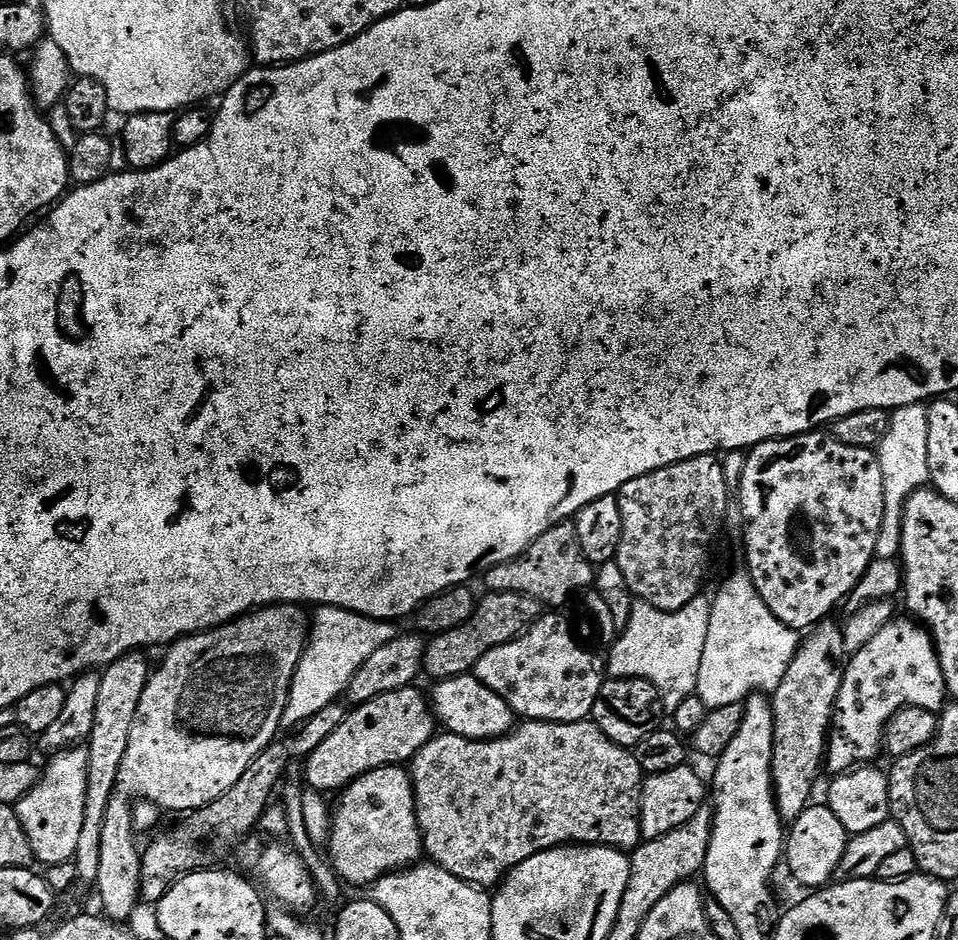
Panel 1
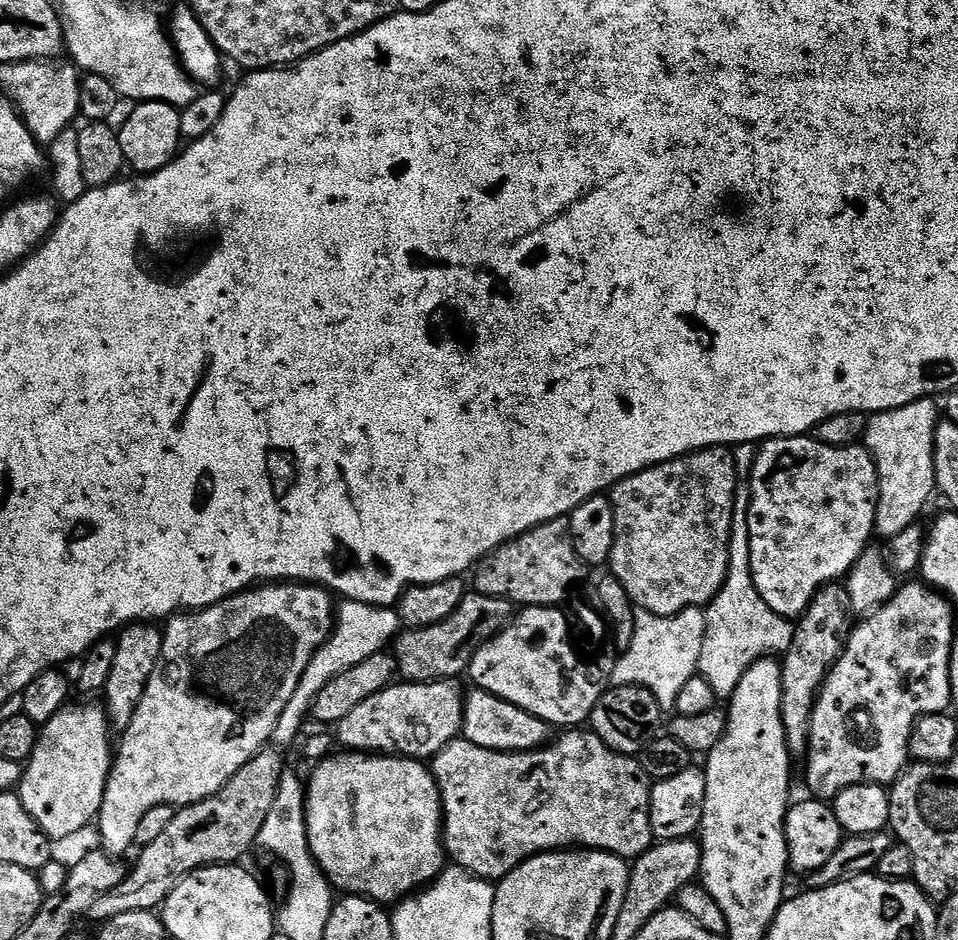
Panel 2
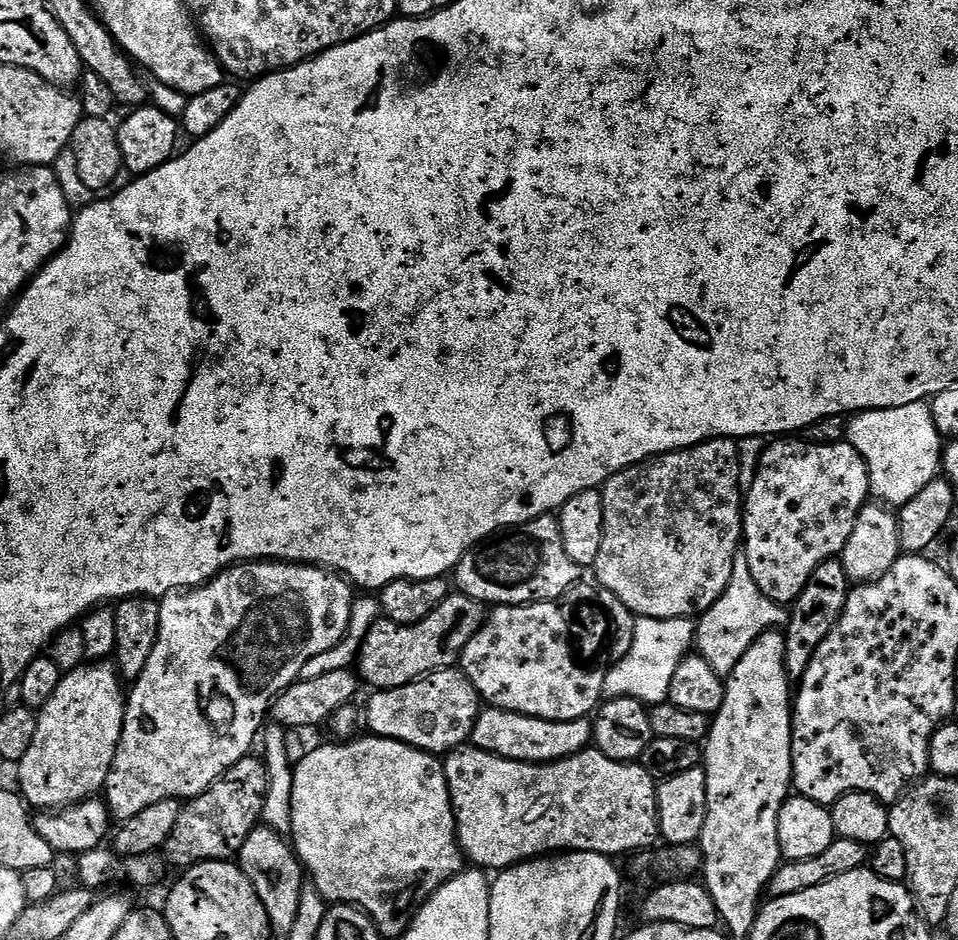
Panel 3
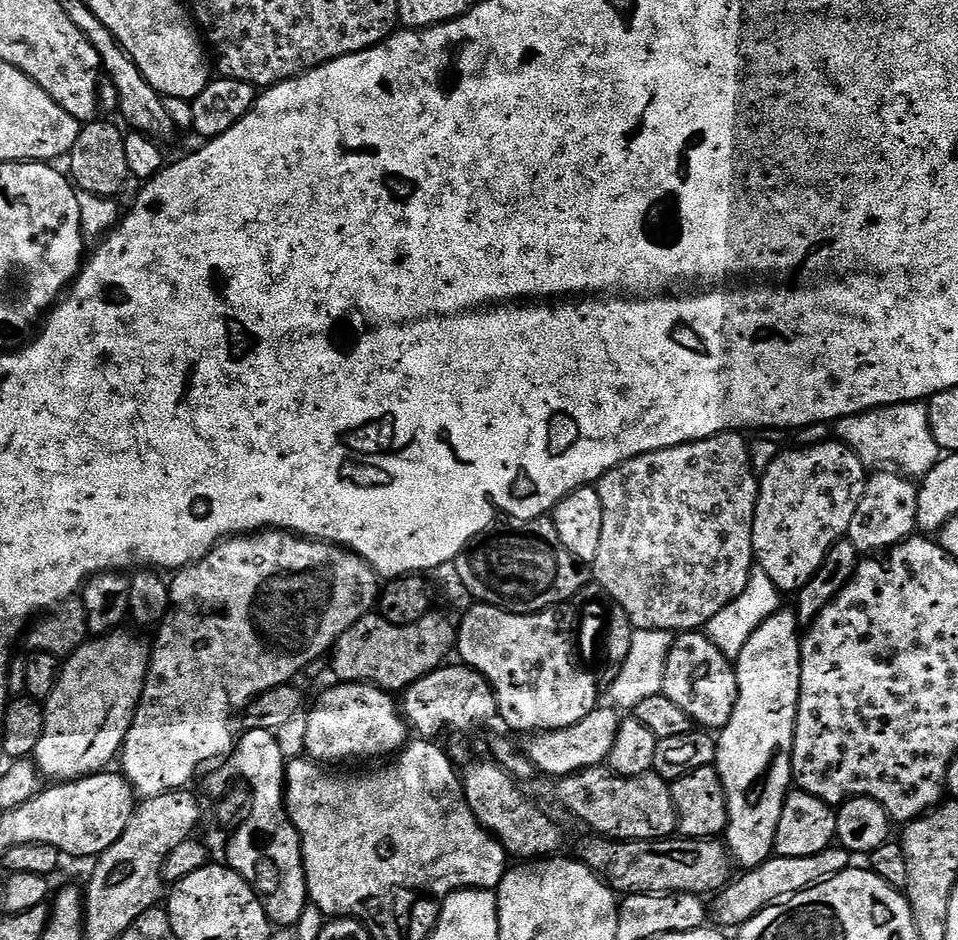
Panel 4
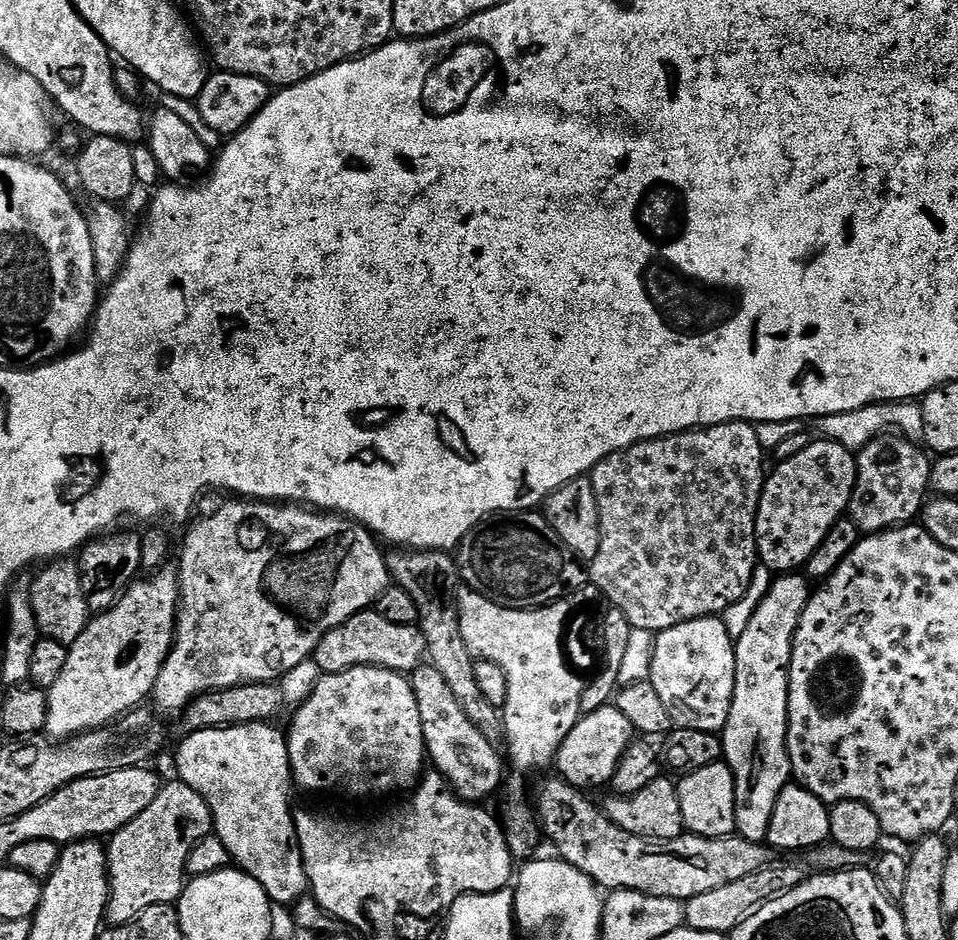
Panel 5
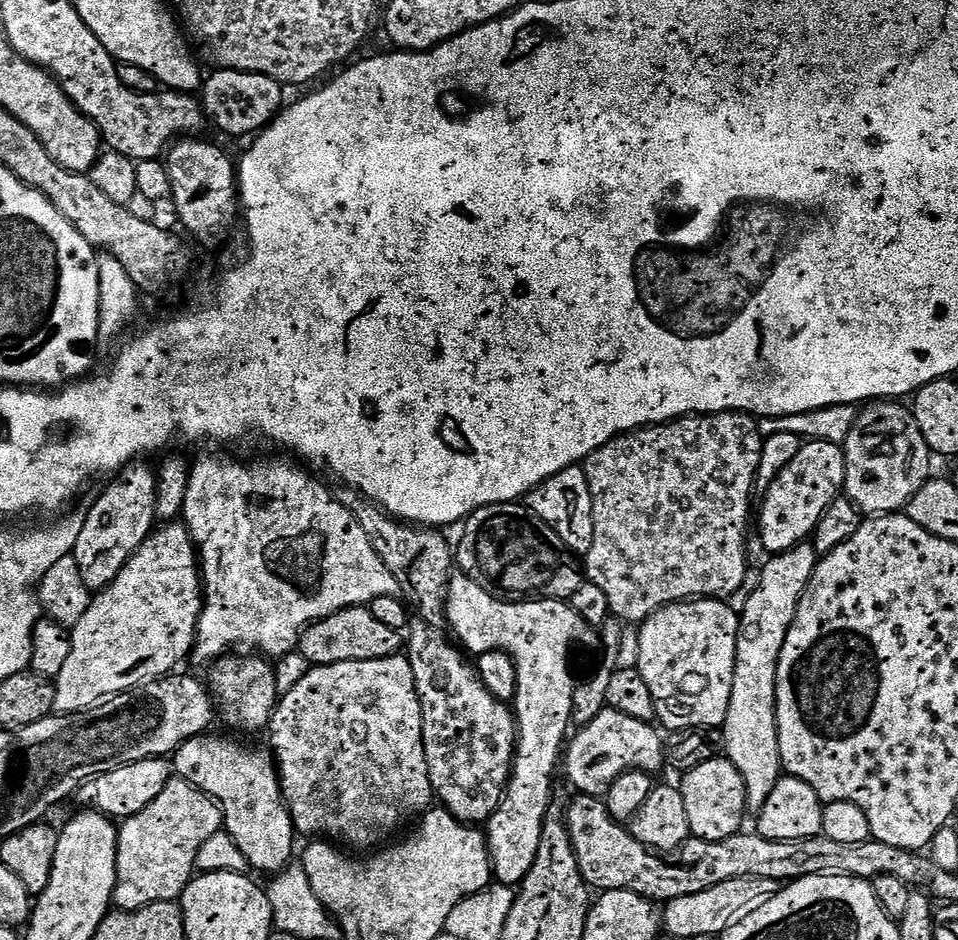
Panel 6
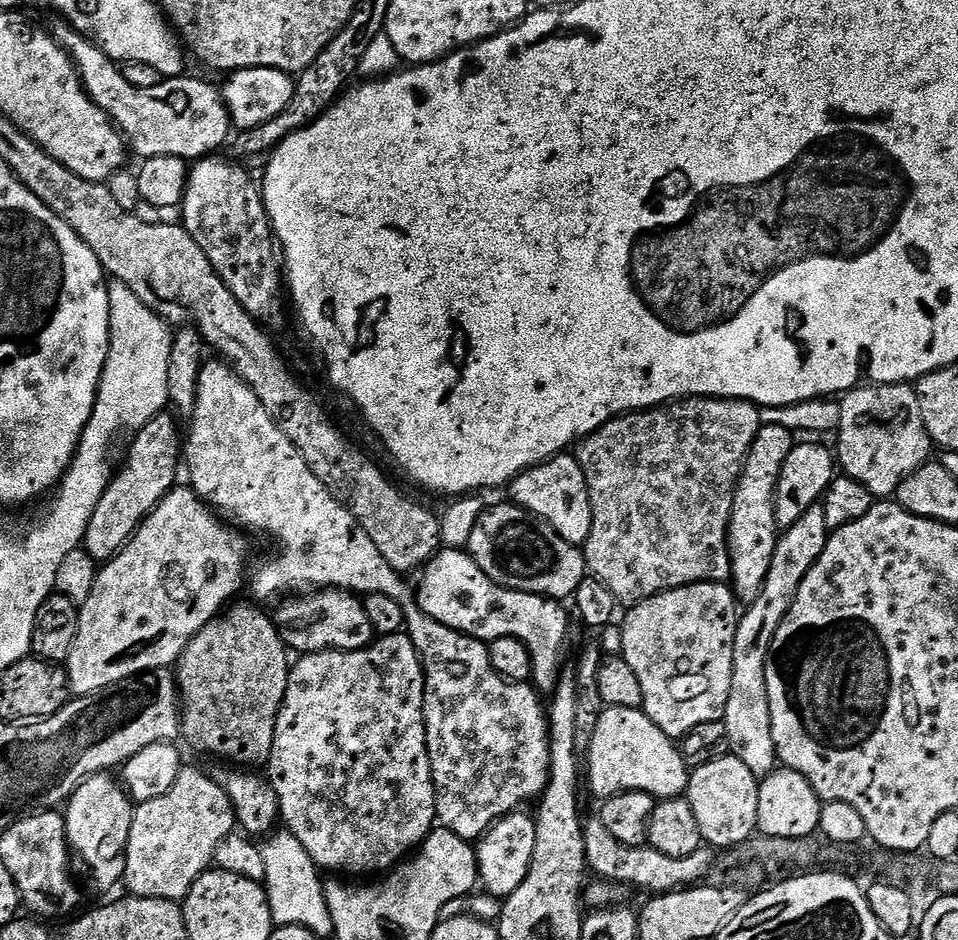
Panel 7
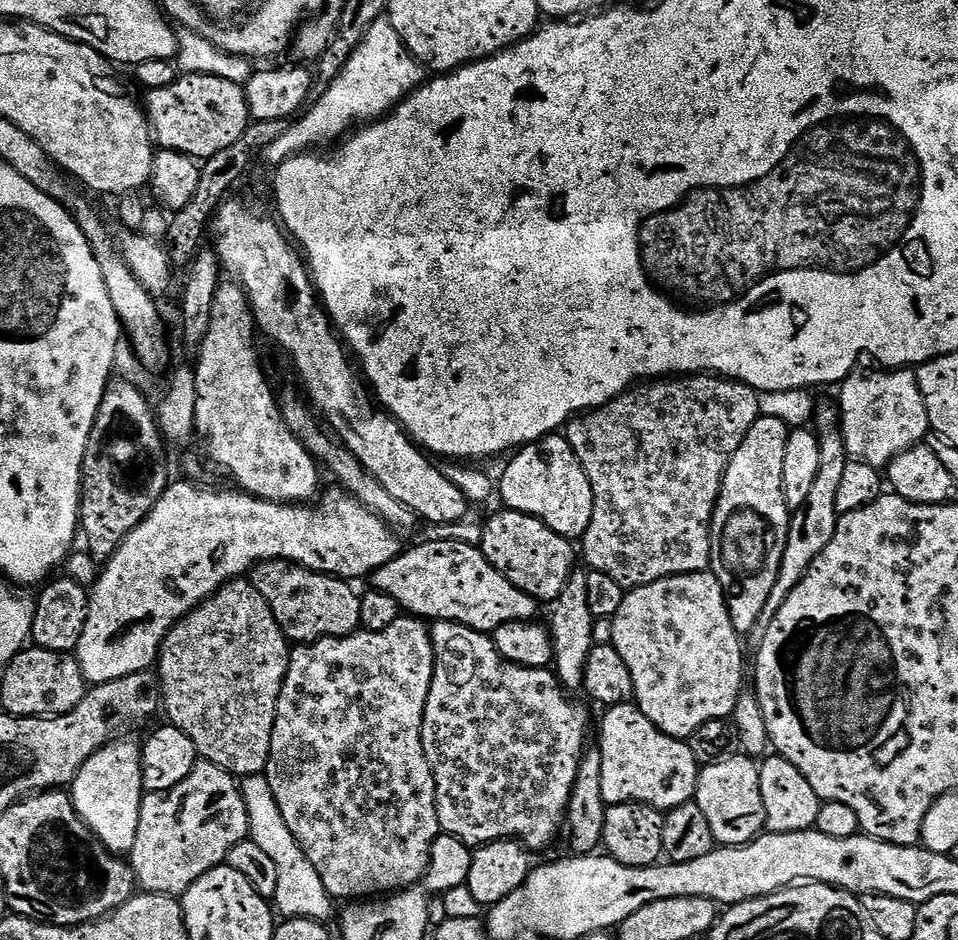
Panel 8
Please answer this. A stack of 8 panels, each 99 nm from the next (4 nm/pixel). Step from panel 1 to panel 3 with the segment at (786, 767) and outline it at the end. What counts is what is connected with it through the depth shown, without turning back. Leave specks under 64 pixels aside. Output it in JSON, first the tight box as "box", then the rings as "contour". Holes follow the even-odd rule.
{"box":[784,558,850,678],"contour":[[[833,558],[822,562],[814,574],[806,582],[802,594],[791,605],[784,641],[786,642],[786,670],[789,677],[799,678],[806,674],[810,666],[810,658],[822,646],[826,634],[834,630],[834,626],[842,618],[844,607],[848,601],[850,591],[850,581],[842,562],[838,558]]]}

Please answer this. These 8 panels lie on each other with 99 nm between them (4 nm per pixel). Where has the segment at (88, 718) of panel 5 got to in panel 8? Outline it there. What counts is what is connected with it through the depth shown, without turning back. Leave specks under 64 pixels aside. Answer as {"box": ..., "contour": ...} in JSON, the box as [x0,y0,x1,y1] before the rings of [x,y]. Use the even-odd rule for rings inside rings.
{"box":[74,482,402,686],"contour":[[[176,482],[169,483],[168,489],[164,491],[162,496],[158,498],[158,502],[150,510],[148,517],[146,517],[136,529],[125,537],[124,541],[116,547],[115,552],[107,557],[108,564],[99,569],[96,577],[96,583],[90,588],[88,594],[88,617],[86,618],[86,626],[80,635],[80,641],[74,653],[77,662],[80,664],[80,669],[84,675],[85,681],[89,685],[95,686],[97,684],[105,684],[106,682],[114,682],[118,678],[126,678],[135,672],[142,672],[151,669],[157,663],[160,655],[160,646],[163,644],[165,638],[168,637],[168,632],[173,625],[177,623],[183,616],[188,615],[192,609],[201,604],[202,601],[207,600],[212,596],[217,589],[221,588],[224,583],[229,580],[234,580],[243,577],[245,573],[256,567],[261,562],[269,560],[290,560],[294,564],[300,564],[303,568],[309,568],[311,572],[325,572],[327,576],[339,576],[342,580],[349,582],[357,582],[367,577],[369,574],[376,571],[376,569],[386,566],[386,562],[390,562],[399,556],[402,551],[402,545],[395,531],[389,528],[383,520],[370,510],[363,508],[360,503],[347,492],[343,490],[335,490],[336,492],[328,492],[324,497],[319,497],[320,504],[313,503],[311,506],[301,506],[298,504],[275,504],[272,500],[257,500],[255,496],[250,496],[246,492],[239,490],[231,490],[232,492],[215,492],[212,488],[199,488],[196,482],[184,482],[188,484],[176,484]]]}

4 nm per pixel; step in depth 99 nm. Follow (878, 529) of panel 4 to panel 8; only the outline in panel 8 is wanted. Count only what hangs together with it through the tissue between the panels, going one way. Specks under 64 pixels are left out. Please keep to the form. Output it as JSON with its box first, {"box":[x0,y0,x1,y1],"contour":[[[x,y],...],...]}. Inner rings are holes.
{"box":[838,368,929,470],"contour":[[[906,368],[876,370],[880,372],[860,371],[854,370],[850,373],[838,388],[838,391],[840,391],[840,400],[838,399],[840,432],[844,436],[844,445],[851,459],[861,460],[870,466],[884,470],[887,469],[888,463],[894,457],[910,450],[929,435],[926,402],[920,393],[915,371]]]}

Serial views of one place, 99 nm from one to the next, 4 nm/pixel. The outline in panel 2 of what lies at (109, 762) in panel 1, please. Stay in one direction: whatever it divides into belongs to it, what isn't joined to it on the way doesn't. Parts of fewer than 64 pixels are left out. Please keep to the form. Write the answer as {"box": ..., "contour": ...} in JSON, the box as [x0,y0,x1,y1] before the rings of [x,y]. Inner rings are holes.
{"box":[103,622,164,734],"contour":[[[137,622],[129,624],[115,637],[114,664],[110,666],[108,680],[104,681],[103,707],[108,713],[108,722],[117,733],[123,734],[134,718],[134,710],[146,690],[146,682],[160,657],[164,633],[155,623]]]}

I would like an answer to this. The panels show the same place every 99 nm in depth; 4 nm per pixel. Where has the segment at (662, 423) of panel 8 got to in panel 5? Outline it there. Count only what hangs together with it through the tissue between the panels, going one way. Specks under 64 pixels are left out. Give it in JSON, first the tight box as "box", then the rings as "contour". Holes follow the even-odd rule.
{"box":[590,420,766,634],"contour":[[[735,420],[709,428],[693,428],[691,432],[675,432],[672,436],[659,436],[656,440],[643,440],[629,448],[608,456],[592,469],[590,479],[600,511],[600,545],[598,554],[590,562],[590,583],[602,593],[611,607],[617,608],[628,619],[634,629],[646,630],[653,634],[670,630],[682,622],[690,622],[703,616],[720,616],[738,598],[746,594],[752,575],[758,563],[756,554],[756,515],[760,505],[760,495],[764,489],[766,449],[758,442],[756,425],[746,420]]]}

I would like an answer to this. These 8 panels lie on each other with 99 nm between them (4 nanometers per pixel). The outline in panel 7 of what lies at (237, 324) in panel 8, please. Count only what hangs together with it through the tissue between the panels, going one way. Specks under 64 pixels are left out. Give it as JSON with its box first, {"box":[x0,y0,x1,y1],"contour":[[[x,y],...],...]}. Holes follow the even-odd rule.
{"box":[182,359,394,600],"contour":[[[209,359],[207,363],[205,363],[204,369],[200,372],[196,405],[194,406],[194,414],[190,418],[192,429],[186,432],[186,443],[182,448],[182,456],[186,461],[186,472],[188,468],[188,476],[192,479],[192,481],[190,481],[190,487],[205,504],[215,509],[217,513],[222,514],[225,521],[231,522],[233,525],[239,526],[249,533],[251,533],[250,531],[265,532],[266,535],[273,536],[273,538],[280,543],[280,553],[278,553],[277,556],[270,557],[269,560],[253,574],[253,594],[260,600],[272,600],[279,592],[284,592],[287,588],[296,588],[292,590],[339,588],[353,594],[367,594],[370,592],[374,594],[389,594],[390,588],[388,585],[384,585],[384,583],[390,578],[393,579],[394,573],[390,562],[386,562],[386,558],[382,558],[382,554],[378,554],[378,546],[374,546],[374,542],[370,542],[370,534],[366,534],[366,530],[362,530],[362,526],[358,526],[354,514],[350,514],[350,510],[346,510],[342,506],[342,502],[338,502],[334,498],[334,494],[330,494],[330,490],[326,490],[326,486],[322,486],[322,482],[318,482],[318,478],[314,474],[314,470],[310,470],[306,458],[302,458],[302,454],[298,454],[294,442],[290,442],[290,438],[286,438],[286,434],[282,434],[282,430],[278,430],[274,418],[270,418],[270,414],[266,414],[262,402],[258,402],[258,394],[254,394],[254,390],[250,390],[248,383],[236,373],[235,368],[223,359],[215,359],[216,360]]]}

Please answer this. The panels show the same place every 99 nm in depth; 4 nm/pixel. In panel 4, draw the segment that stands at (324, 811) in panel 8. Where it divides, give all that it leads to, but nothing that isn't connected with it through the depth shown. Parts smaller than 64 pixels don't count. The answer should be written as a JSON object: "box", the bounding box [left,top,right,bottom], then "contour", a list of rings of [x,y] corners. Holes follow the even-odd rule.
{"box":[305,682,410,766],"contour":[[[343,682],[333,683],[333,688],[328,688],[320,697],[316,700],[316,705],[313,706],[312,710],[307,713],[308,723],[307,723],[307,733],[306,733],[306,744],[305,753],[307,759],[315,760],[317,764],[321,766],[340,766],[343,760],[368,760],[371,756],[388,756],[384,758],[392,758],[400,752],[410,740],[410,729],[408,727],[407,720],[404,719],[402,715],[402,708],[399,703],[396,704],[394,701],[393,693],[386,692],[382,688],[376,688],[372,684],[345,684]]]}

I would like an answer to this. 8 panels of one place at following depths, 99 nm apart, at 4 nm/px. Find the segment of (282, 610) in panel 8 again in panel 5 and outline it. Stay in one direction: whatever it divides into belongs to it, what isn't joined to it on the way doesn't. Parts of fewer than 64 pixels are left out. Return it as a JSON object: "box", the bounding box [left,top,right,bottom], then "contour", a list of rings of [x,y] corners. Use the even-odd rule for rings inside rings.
{"box":[314,610,427,674],"contour":[[[369,610],[354,614],[354,618],[330,630],[330,634],[318,642],[314,659],[324,674],[351,668],[385,668],[411,674],[425,663],[427,650],[426,638],[417,625],[394,626],[394,622],[386,622],[382,614]]]}

